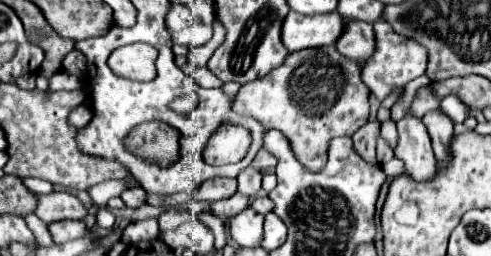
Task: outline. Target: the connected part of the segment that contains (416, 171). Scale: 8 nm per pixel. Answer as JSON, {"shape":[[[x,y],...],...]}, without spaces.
{"shape":[[[406,113],[404,119],[400,119],[402,129],[398,129],[398,145],[394,149],[394,155],[404,161],[408,175],[418,181],[426,183],[436,177],[436,159],[430,145],[430,135],[424,127],[424,123],[410,113]]]}

